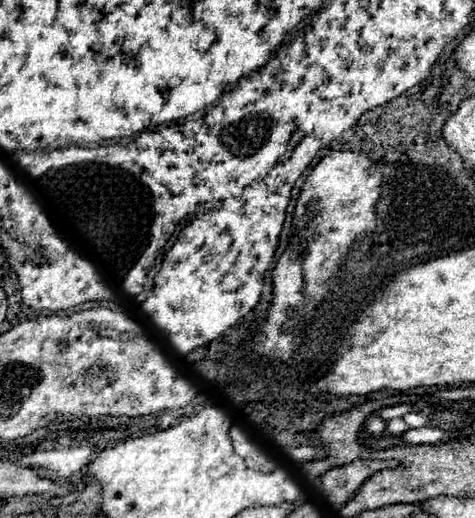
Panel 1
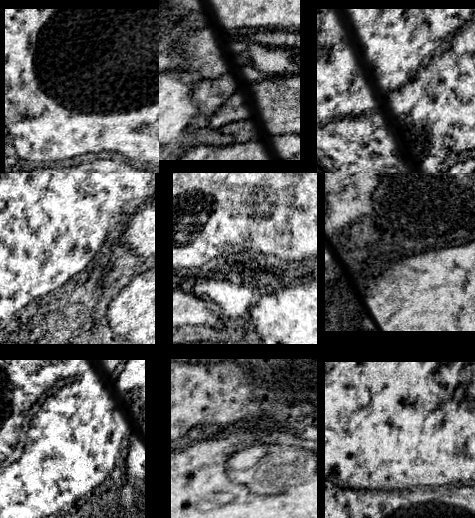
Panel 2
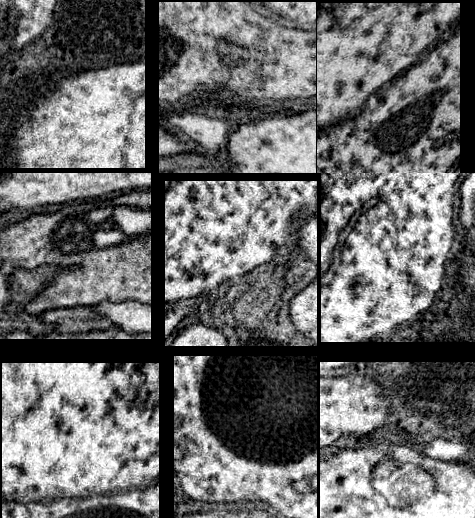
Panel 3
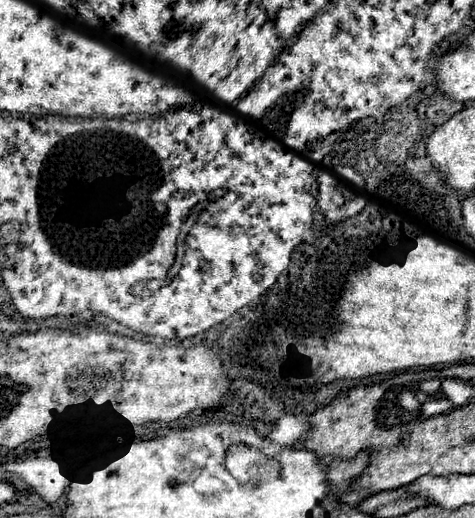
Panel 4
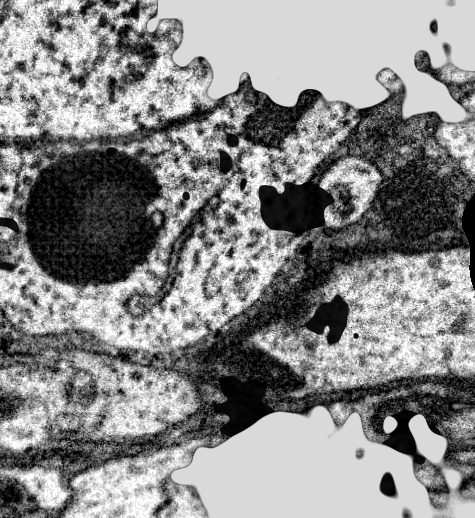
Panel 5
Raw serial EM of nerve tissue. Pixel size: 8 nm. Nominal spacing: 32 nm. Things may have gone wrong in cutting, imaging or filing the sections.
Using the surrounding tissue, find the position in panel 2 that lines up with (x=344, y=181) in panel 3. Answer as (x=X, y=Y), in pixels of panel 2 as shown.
(x=30, y=367)

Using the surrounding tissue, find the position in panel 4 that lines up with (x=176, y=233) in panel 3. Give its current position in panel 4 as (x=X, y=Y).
(x=320, y=64)

